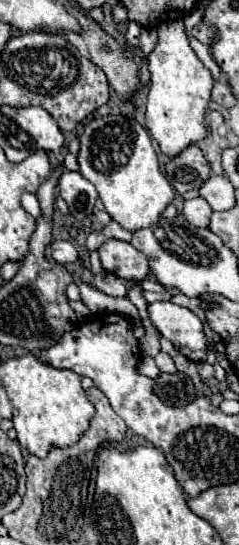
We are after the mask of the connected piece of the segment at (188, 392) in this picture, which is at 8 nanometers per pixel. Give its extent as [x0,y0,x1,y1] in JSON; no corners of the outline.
[152,373,196,407]

